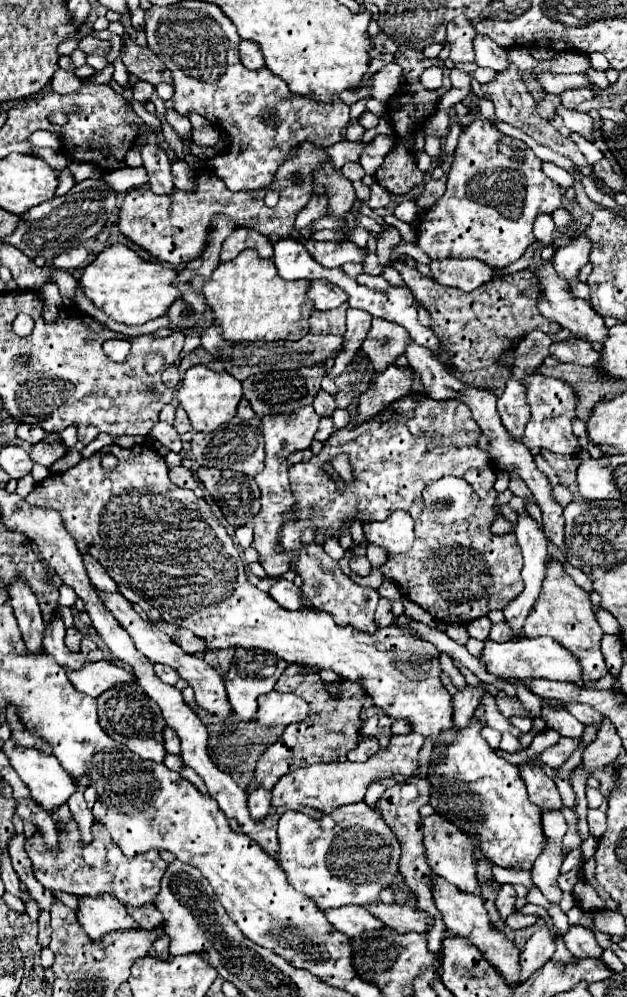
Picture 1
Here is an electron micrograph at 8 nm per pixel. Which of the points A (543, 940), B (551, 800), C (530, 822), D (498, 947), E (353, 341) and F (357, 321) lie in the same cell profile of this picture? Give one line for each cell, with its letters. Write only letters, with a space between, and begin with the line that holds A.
A
B
C
D
E F

